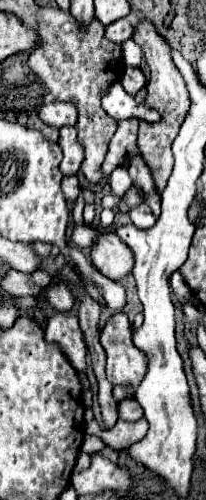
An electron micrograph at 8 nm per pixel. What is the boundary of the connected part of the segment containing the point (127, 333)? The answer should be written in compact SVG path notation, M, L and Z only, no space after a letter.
M113 313L101 329L101 345L107 353L107 379L113 385L137 387L145 375L145 355L131 341L133 327L125 313Z

